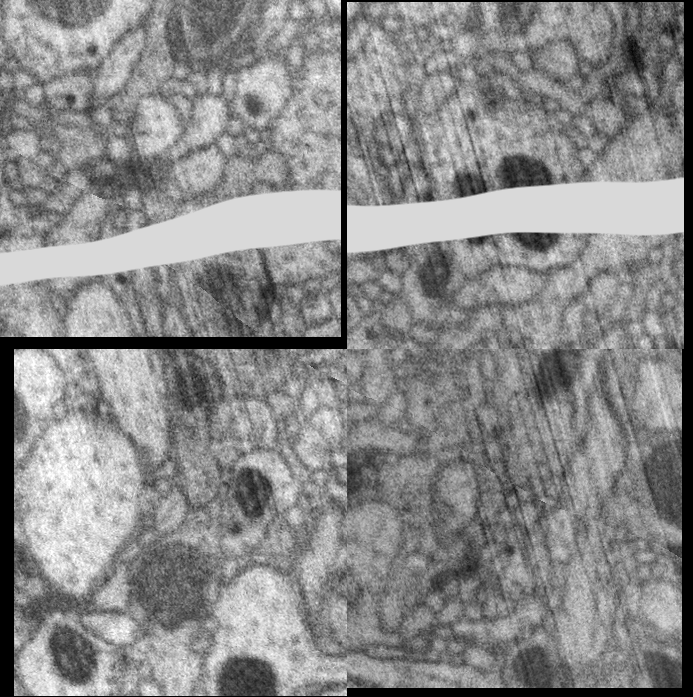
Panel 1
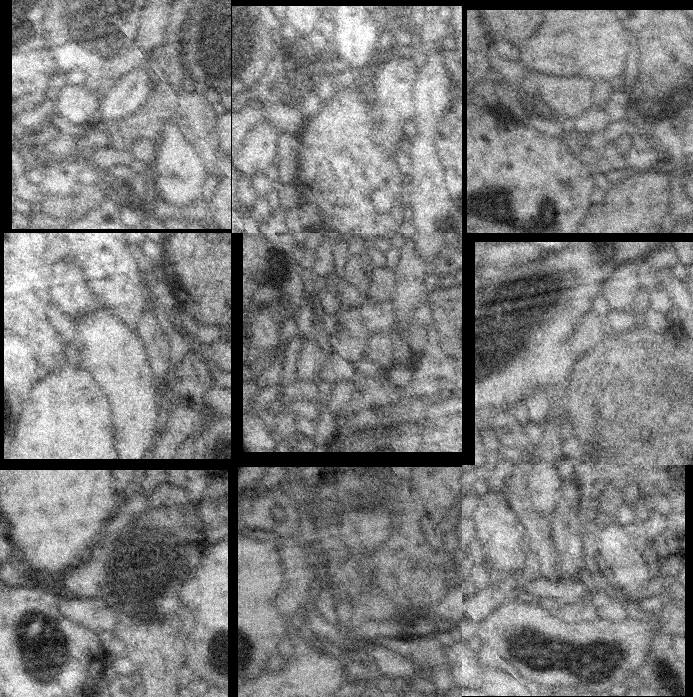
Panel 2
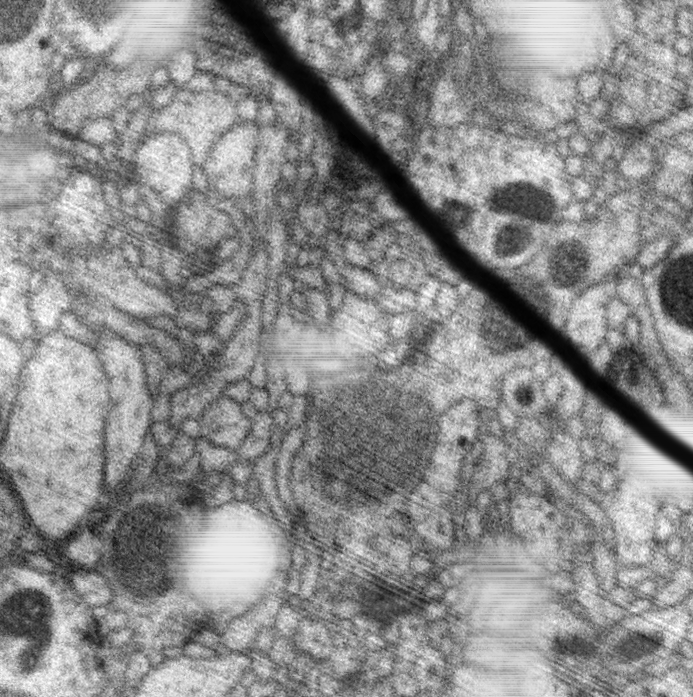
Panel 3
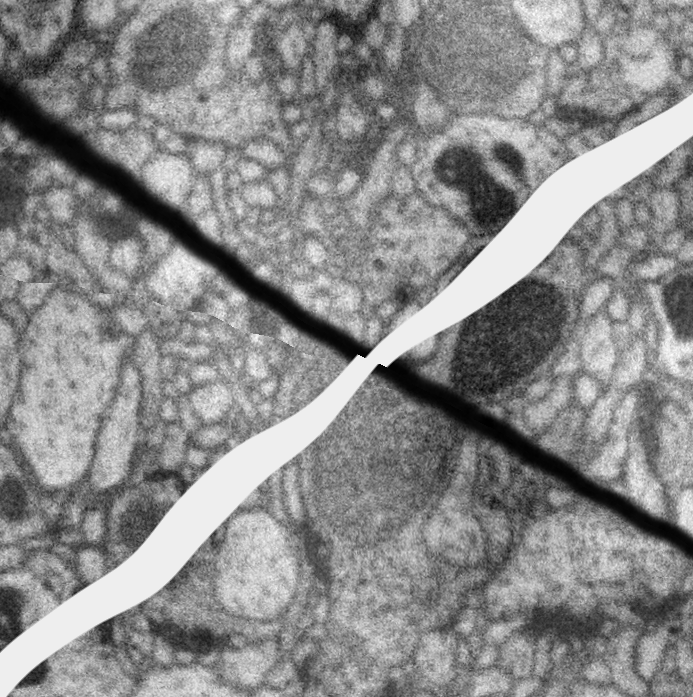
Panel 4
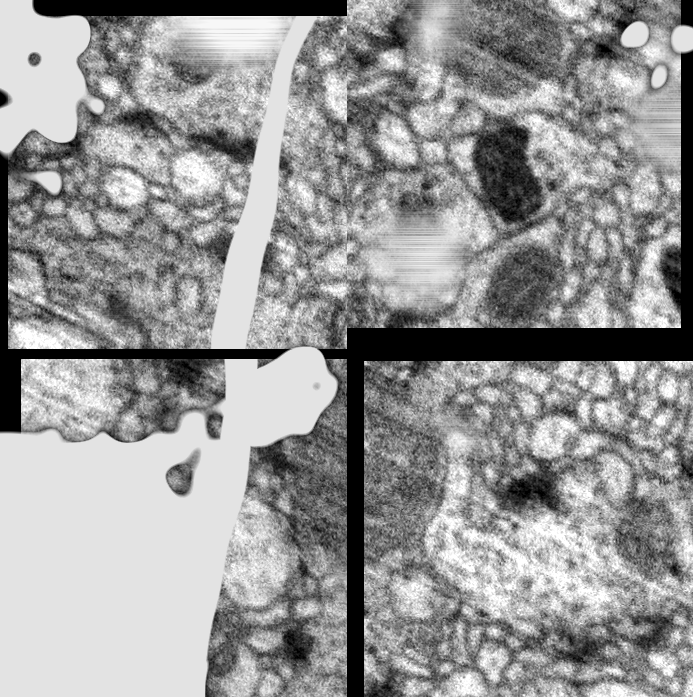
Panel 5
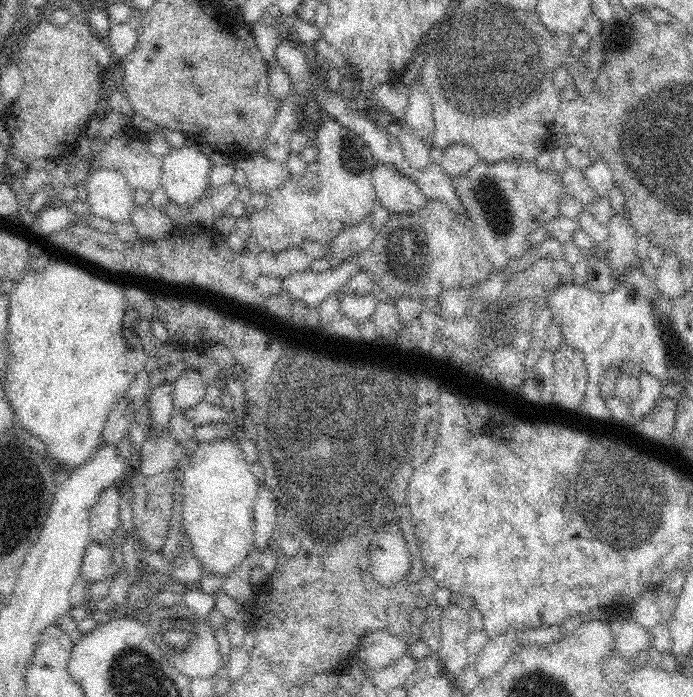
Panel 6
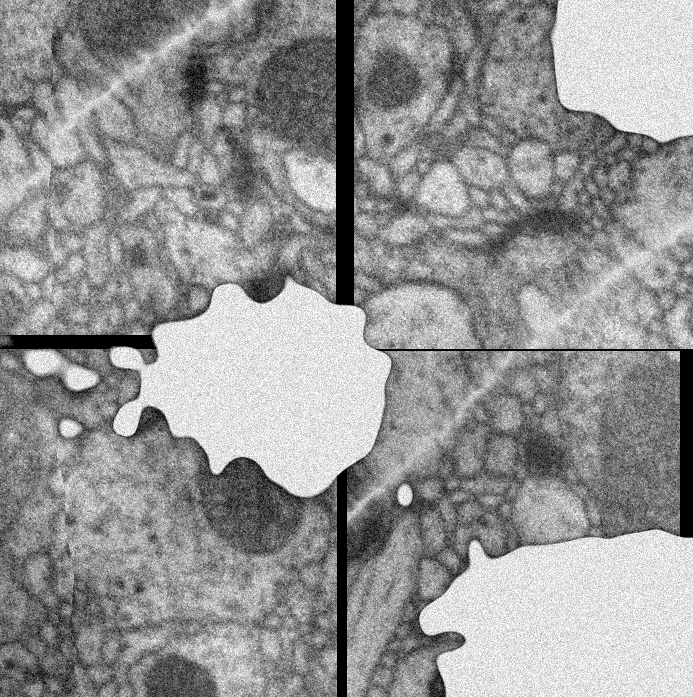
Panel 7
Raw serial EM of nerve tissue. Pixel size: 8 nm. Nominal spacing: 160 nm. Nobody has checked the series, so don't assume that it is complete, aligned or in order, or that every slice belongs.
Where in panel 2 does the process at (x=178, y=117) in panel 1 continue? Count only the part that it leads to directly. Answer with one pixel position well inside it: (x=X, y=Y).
(x=182, y=174)

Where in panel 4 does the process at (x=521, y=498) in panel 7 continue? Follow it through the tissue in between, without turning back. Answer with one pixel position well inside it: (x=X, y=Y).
(x=257, y=570)

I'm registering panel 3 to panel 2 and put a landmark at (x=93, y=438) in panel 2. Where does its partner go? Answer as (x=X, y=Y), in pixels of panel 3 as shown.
(x=87, y=430)

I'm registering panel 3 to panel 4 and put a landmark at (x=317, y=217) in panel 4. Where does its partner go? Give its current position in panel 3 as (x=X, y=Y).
(x=371, y=189)

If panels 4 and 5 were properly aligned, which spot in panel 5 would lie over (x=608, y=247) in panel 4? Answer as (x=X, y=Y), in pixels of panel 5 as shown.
(x=610, y=202)

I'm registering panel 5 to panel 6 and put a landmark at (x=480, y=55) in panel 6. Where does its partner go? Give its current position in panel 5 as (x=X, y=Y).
(x=491, y=28)

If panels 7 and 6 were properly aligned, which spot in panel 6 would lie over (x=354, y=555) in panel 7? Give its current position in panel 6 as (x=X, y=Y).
(x=20, y=531)

